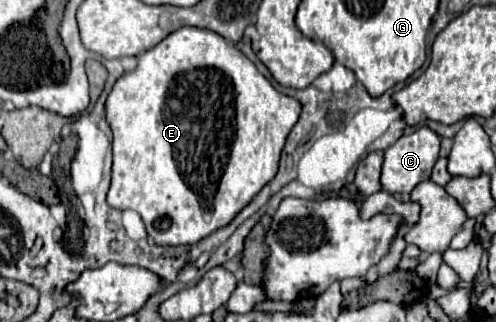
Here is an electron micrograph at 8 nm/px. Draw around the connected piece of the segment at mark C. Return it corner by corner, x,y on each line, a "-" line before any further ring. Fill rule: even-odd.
421,126
411,134
401,136
393,146
385,150
385,162
383,162
383,174
381,184
387,192
411,192
419,182
431,178
431,170
439,158
439,146
441,138
435,134
429,126

